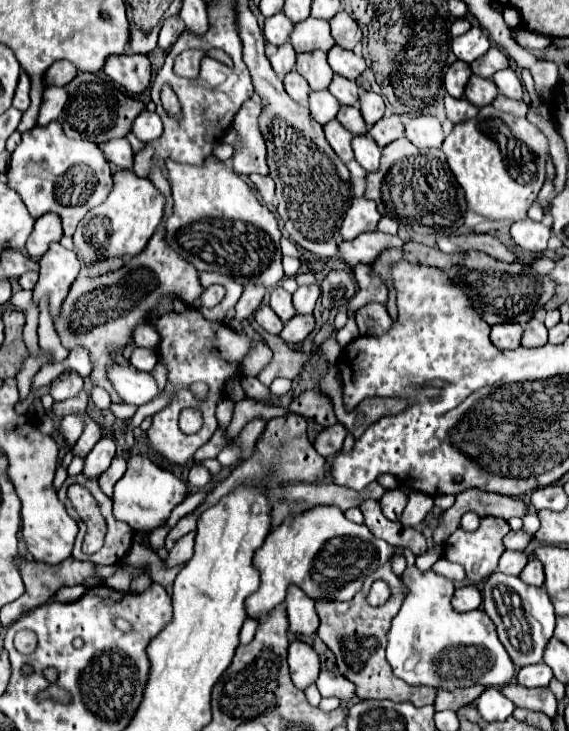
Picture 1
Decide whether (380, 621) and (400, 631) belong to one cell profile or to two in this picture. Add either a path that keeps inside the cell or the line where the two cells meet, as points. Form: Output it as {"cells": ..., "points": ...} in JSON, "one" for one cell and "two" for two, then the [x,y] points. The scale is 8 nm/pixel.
{"cells":"two","points":[[406,596],[400,611],[392,620],[391,628],[387,633],[386,658],[392,667],[393,673],[399,679],[403,679],[403,681],[413,685]]}

